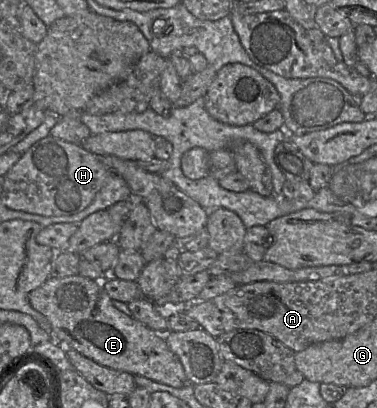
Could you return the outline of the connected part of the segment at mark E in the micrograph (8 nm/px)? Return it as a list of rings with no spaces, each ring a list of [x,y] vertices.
[[[80,275],[49,277],[29,294],[31,306],[50,324],[51,338],[98,364],[180,388],[189,384],[179,358],[159,334],[112,305],[100,281]]]

